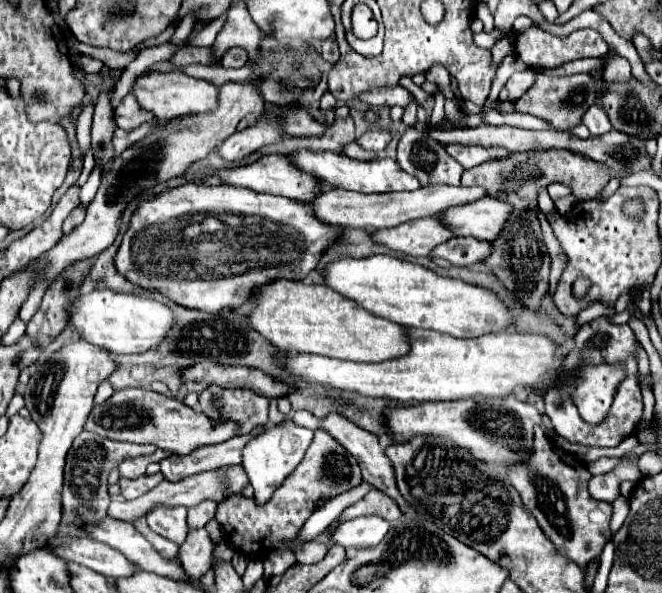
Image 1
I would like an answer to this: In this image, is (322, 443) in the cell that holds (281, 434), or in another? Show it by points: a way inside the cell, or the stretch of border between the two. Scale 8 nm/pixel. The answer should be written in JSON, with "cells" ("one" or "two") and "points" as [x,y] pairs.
{"cells":"two","points":[[276,489],[282,485],[286,477],[289,477],[290,473],[300,464],[314,438],[315,431]]}

